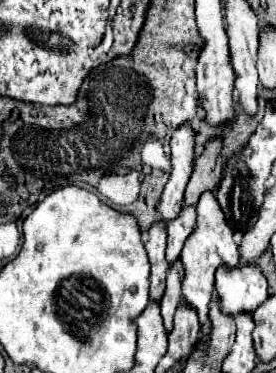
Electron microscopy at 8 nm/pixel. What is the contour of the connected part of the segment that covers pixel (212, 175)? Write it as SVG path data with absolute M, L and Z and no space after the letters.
M213 139L207 143L203 155L195 161L195 169L191 173L183 205L197 205L201 193L217 191L223 165L225 163L221 155L221 139Z

